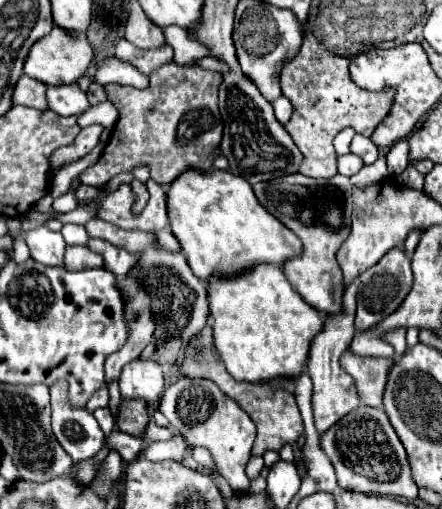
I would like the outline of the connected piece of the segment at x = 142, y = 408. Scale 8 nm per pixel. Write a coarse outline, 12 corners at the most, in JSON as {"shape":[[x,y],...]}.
{"shape":[[122,400],[120,432],[142,436],[148,424],[144,400]]}

